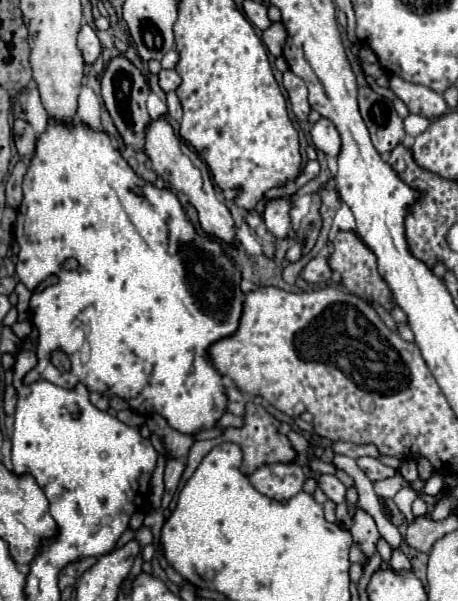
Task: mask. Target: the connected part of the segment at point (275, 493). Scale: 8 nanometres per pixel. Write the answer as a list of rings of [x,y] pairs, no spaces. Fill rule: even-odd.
[[[272,463],[256,469],[250,481],[258,493],[274,501],[288,501],[302,491],[306,477],[296,463]]]

